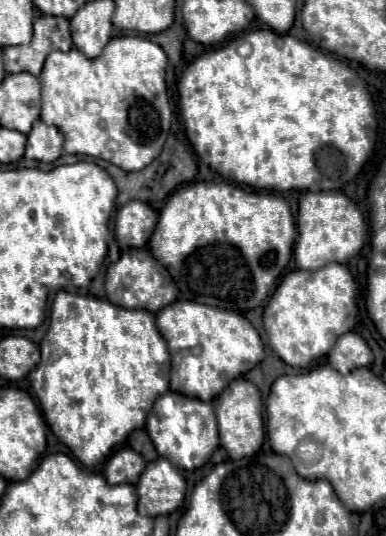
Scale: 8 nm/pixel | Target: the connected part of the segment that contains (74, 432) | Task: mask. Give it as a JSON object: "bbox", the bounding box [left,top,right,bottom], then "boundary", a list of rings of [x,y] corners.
{"bbox":[28,290,170,468],"boundary":[[[60,290],[52,302],[50,328],[40,344],[40,353],[38,368],[28,375],[32,392],[56,438],[88,468],[104,462],[132,430],[142,428],[154,400],[168,390],[170,356],[166,340],[154,324],[154,314],[146,310],[130,310],[96,296]]]}

